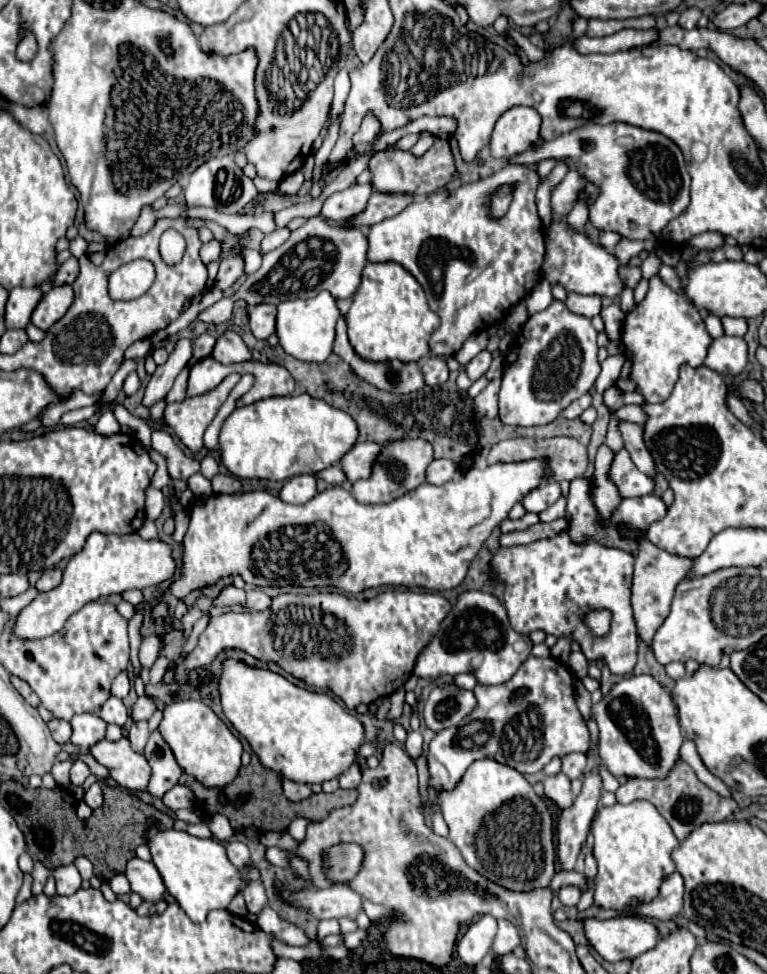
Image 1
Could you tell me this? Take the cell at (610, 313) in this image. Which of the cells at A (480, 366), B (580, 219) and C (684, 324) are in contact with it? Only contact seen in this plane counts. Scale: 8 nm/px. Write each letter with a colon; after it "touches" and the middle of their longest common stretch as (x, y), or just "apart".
A: apart
B: apart
C: touches (622, 327)

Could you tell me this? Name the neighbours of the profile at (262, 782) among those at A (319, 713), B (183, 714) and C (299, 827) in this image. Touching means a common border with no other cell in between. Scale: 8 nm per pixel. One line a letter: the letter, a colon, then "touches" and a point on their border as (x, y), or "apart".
A: touches (267, 767)
B: touches (211, 787)
C: touches (295, 818)

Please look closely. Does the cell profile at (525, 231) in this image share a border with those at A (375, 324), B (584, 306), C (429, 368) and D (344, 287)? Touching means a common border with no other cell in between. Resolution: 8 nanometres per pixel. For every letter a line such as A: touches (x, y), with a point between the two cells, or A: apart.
A: touches (423, 291)
B: apart
C: touches (438, 355)
D: touches (368, 246)

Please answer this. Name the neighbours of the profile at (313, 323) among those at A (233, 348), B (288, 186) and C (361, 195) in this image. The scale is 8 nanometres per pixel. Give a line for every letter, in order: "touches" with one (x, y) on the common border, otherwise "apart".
A: apart
B: apart
C: apart

